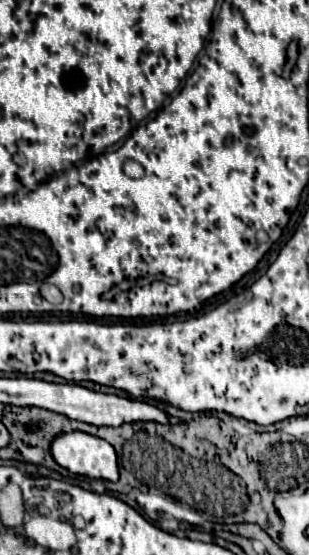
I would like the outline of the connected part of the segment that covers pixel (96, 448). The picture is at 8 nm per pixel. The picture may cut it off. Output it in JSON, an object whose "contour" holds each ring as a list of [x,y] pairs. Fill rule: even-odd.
{"contour":[[[66,432],[66,434],[58,434],[52,440],[52,456],[54,460],[74,472],[74,474],[82,474],[82,476],[90,476],[90,478],[104,478],[110,482],[118,480],[118,458],[114,448],[92,434],[86,432]]]}

